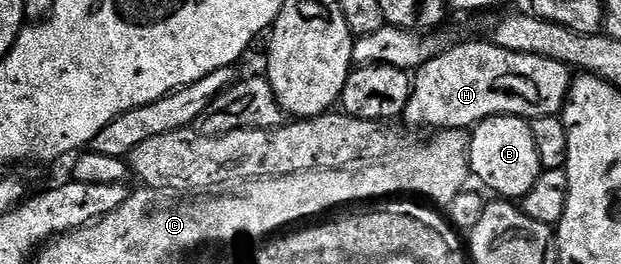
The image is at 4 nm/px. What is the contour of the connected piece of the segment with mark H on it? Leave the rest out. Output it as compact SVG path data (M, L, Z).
M466 41L463 45L454 45L451 49L443 48L437 57L433 57L428 63L416 70L412 80L414 82L414 90L410 92L410 102L406 107L404 121L410 125L415 125L418 129L430 128L430 131L441 131L443 129L464 129L469 130L475 125L479 125L482 121L486 121L490 117L521 117L523 119L533 119L535 117L556 117L566 108L566 97L570 93L570 83L572 80L572 70L564 63L556 63L556 59L544 59L540 55L524 55L516 51L508 51L501 49L498 45L486 41Z

